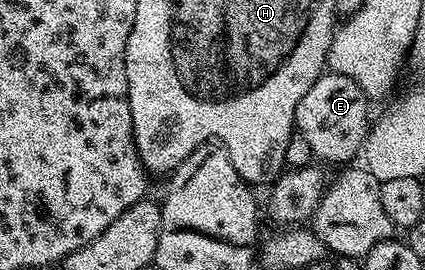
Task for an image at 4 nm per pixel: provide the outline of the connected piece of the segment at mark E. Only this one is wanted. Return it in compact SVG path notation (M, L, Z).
M324 73L311 86L309 93L301 97L301 105L297 105L295 114L295 131L305 141L309 141L309 149L316 160L327 163L343 163L345 165L355 154L364 150L369 136L369 119L367 123L367 104L369 98L361 85L348 75Z

